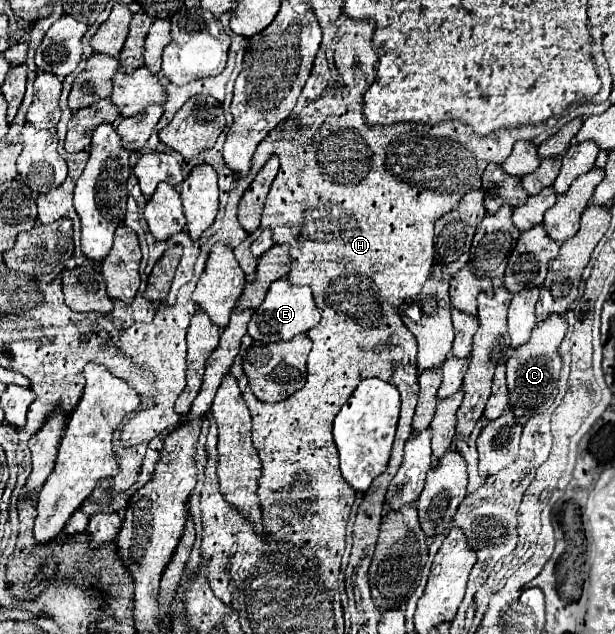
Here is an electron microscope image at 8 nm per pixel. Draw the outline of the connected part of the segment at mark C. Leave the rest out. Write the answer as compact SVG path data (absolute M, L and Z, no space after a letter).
M550 315L546 321L538 323L532 331L532 337L526 345L512 351L506 361L506 385L508 385L508 403L514 411L514 417L534 417L544 413L556 397L556 379L562 369L562 359L558 355L558 345L566 333L568 325L560 315Z

